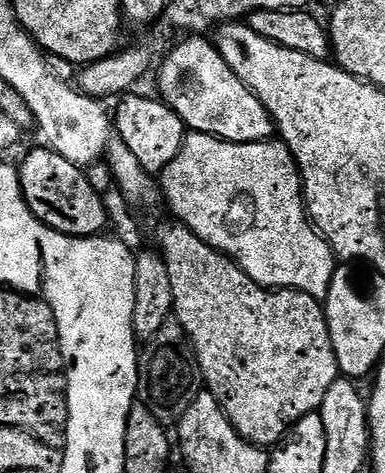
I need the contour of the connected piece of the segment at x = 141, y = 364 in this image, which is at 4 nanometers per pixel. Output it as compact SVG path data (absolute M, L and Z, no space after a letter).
M176 318L164 322L151 340L141 345L138 354L138 395L137 399L156 416L162 425L177 425L178 419L192 406L198 393L203 391L204 381L198 365L198 356L186 331Z

